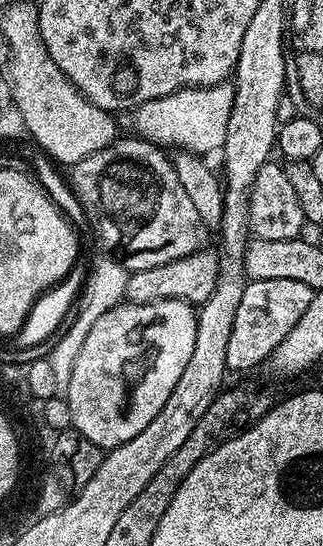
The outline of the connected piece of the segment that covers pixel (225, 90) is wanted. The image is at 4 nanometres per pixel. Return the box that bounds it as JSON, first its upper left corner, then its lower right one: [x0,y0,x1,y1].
[134,82,235,156]

